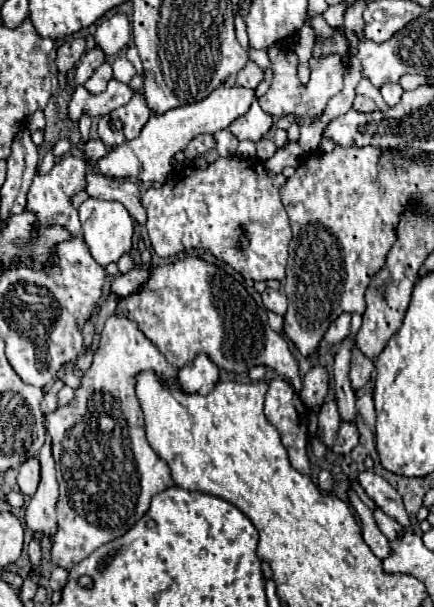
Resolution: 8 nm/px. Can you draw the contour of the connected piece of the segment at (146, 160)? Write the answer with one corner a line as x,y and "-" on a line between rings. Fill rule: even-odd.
237,85
229,89
219,87
199,103
185,105
181,109
171,109
161,117
151,115
135,139
109,149
107,155
91,167
91,171
97,175
115,177
115,179
131,177
143,183
165,183
167,177
171,175
171,169
173,169
171,161
177,151
183,151
187,143
201,133
217,133
221,129
227,129
237,117
249,111
249,105
253,103
253,99
255,99
255,91
251,89
241,89

